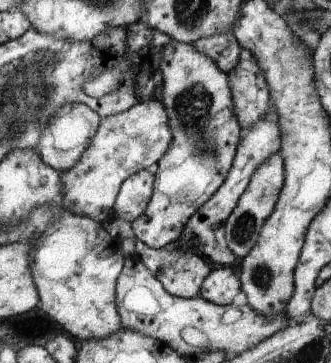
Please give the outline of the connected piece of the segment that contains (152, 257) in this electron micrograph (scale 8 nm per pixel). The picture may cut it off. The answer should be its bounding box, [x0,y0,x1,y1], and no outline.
[134,240,214,299]

